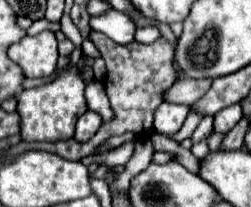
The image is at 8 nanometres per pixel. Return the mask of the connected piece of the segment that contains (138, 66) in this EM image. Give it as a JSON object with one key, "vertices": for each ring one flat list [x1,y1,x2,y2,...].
{"vertices":[[91,32,89,34,91,42,97,46,97,50,101,52,101,58,107,64,107,76,103,80,111,108,113,108,113,120,111,122,103,122,103,126,99,128,97,134,85,144,77,144,73,138,69,140,57,140,57,142,33,142,33,144,23,144,25,150,47,150,51,154,63,156,65,160,81,160,85,156,96,155,97,148,101,144,105,144,111,136,123,134,127,130,137,132,139,136,145,136,151,132,153,128,153,114,157,110,157,106,163,102,163,92,175,82,177,78,177,70,173,66,173,44,167,42,165,38,155,40,153,44,139,44,139,42,131,42,131,44,115,44,113,40,109,40,105,34,101,32]]}

